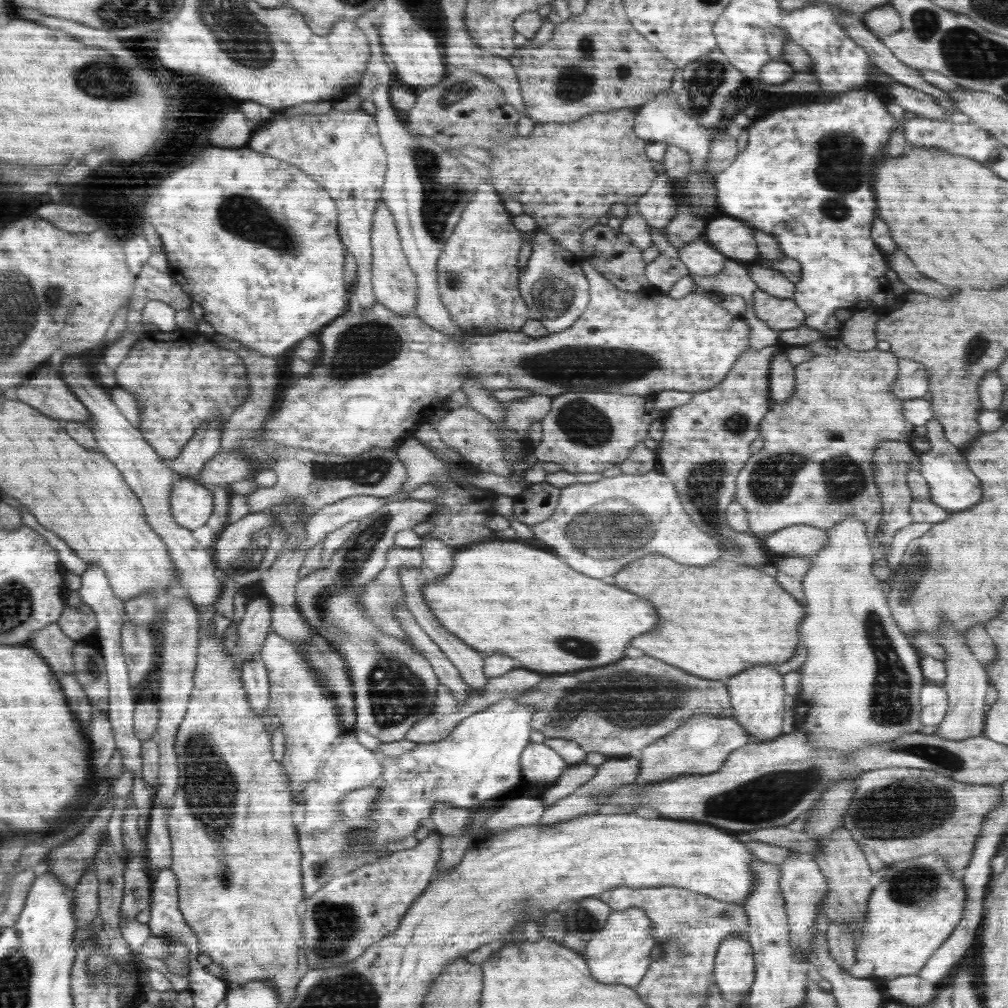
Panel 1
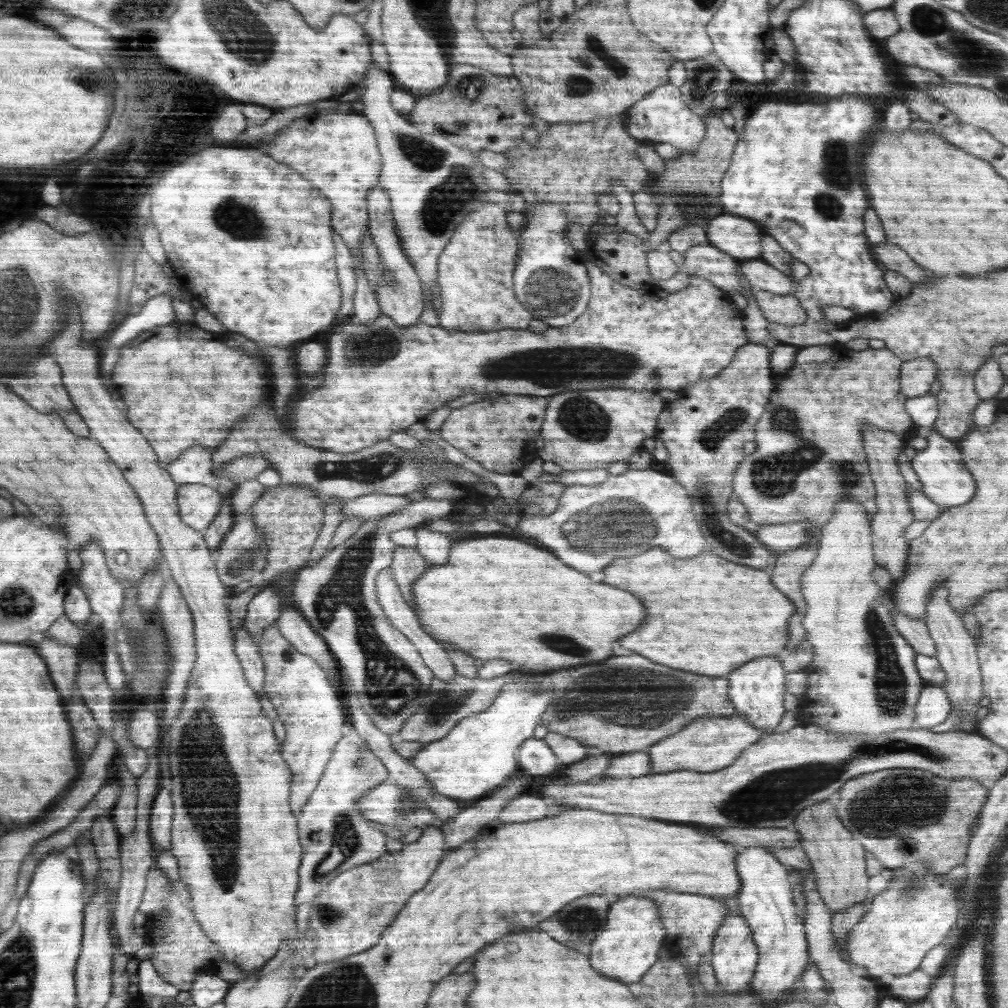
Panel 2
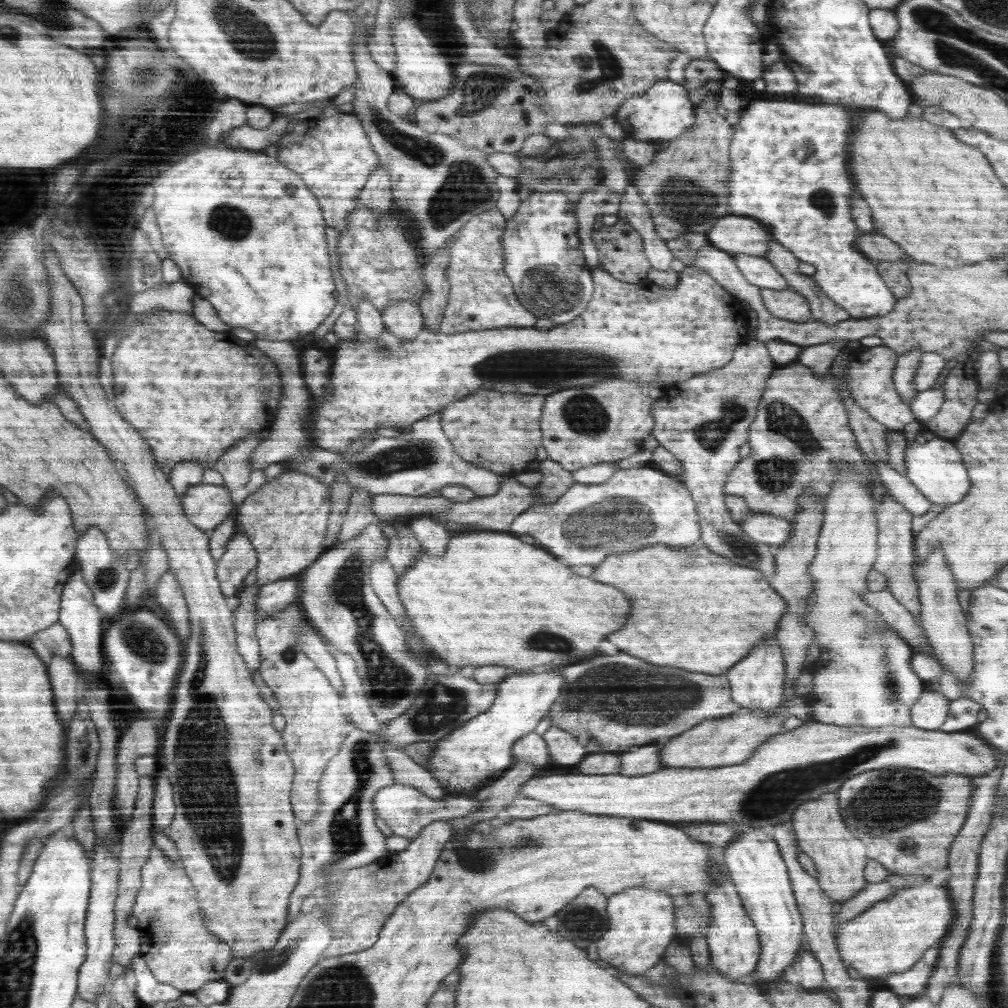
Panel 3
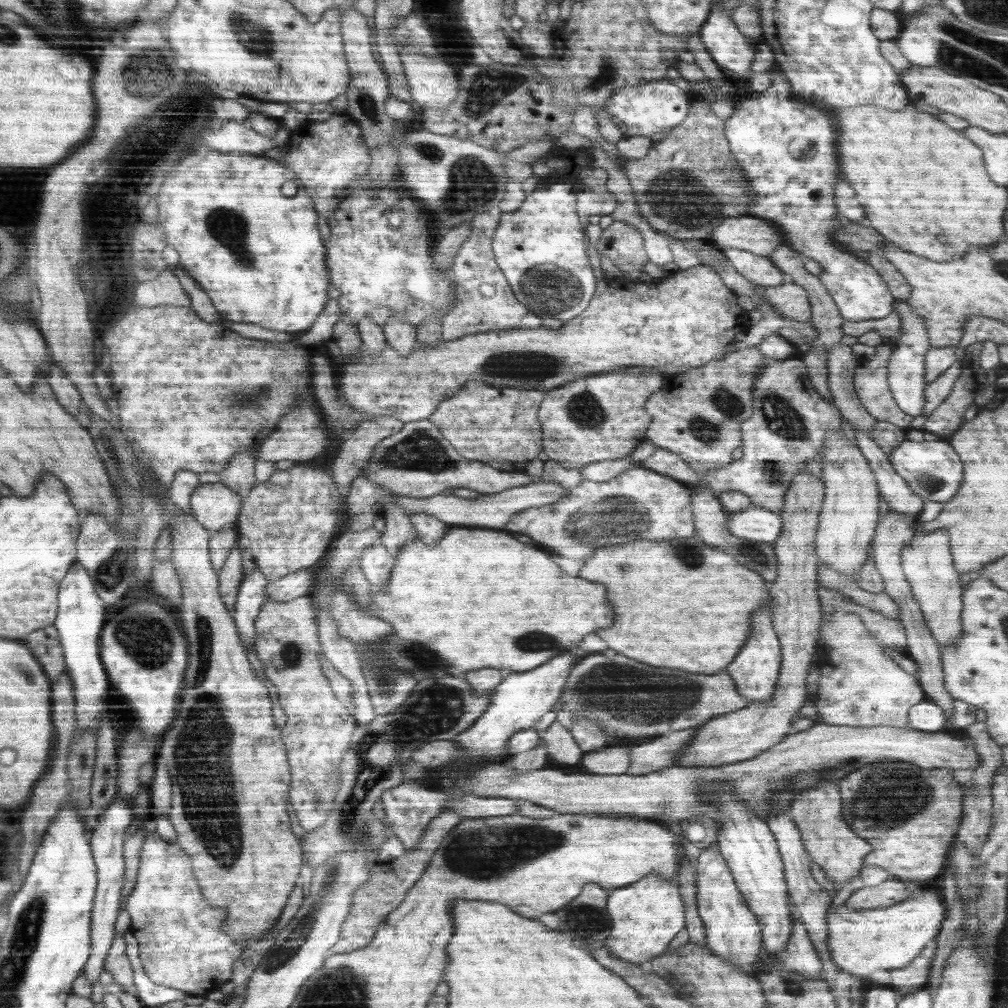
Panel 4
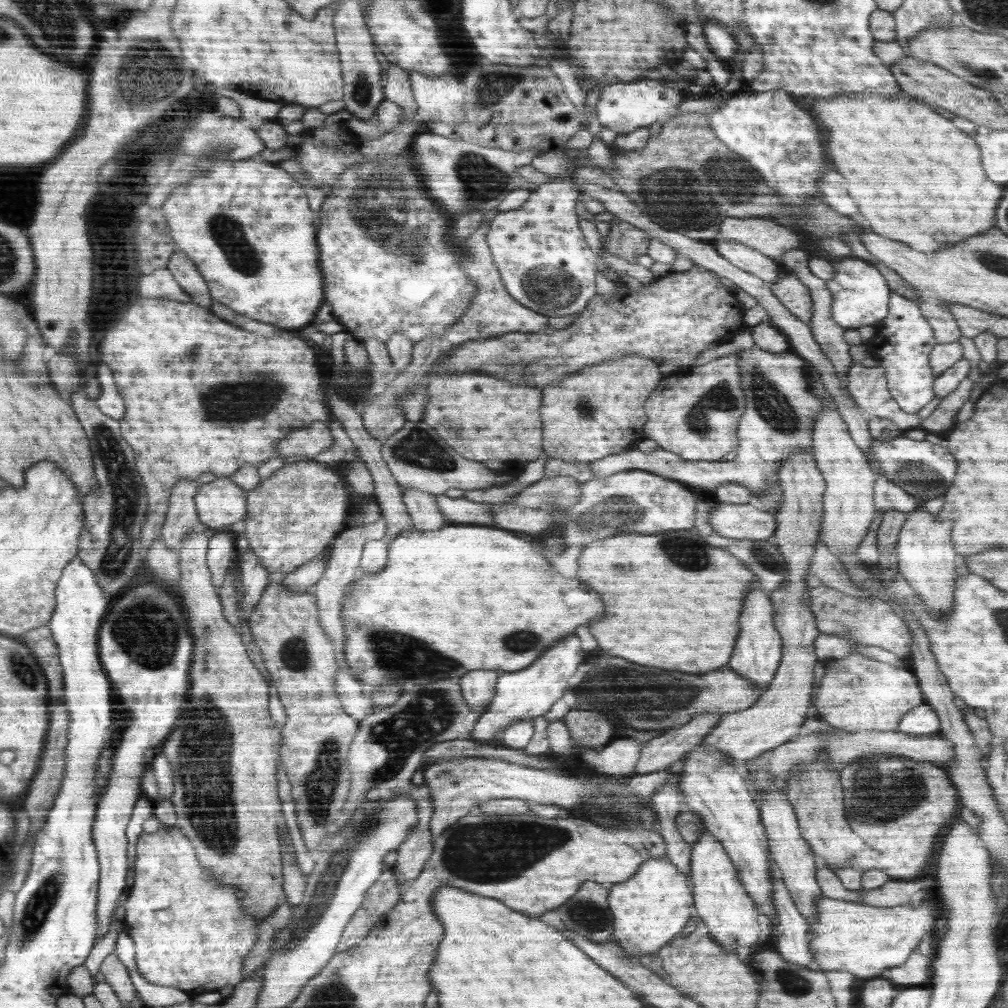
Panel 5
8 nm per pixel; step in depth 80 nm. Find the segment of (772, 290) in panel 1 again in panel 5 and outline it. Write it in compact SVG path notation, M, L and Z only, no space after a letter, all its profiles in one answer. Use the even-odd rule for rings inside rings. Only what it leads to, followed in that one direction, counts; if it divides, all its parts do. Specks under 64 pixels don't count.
M724 239L714 241L716 251L736 268L749 272L769 284L780 279L778 262L743 244Z

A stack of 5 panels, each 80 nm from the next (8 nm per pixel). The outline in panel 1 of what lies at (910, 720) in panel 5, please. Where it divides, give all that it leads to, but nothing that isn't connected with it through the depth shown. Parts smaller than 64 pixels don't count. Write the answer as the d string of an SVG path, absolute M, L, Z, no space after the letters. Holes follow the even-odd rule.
M925 682L921 688L922 705L919 721L926 730L931 730L944 720L948 710L947 692L943 684Z

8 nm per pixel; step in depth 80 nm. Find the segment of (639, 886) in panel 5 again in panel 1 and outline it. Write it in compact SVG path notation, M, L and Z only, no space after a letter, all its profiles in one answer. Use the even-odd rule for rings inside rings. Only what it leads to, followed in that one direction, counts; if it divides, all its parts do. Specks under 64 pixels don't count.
M631 906L610 913L602 930L598 930L587 942L582 956L589 965L590 974L598 978L598 982L634 988L648 970L652 948L654 948L652 922L640 907Z

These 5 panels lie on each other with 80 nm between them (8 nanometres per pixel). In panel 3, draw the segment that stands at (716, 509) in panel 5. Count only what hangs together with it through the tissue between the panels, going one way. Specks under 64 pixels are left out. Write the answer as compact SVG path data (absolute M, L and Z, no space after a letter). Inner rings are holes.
M752 512L739 525L752 540L774 547L789 541L792 528L789 520L771 514Z

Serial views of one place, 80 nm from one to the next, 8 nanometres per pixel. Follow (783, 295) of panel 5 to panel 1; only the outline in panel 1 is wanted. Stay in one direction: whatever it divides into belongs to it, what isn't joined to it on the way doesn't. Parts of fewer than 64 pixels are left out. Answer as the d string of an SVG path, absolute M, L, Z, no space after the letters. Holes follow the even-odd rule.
M756 289L753 294L754 314L772 330L790 330L805 324L805 314L794 299L772 296Z

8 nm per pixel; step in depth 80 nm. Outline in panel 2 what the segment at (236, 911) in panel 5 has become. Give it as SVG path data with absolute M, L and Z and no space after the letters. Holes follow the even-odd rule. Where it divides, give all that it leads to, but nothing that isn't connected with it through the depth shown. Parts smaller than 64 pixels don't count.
M157 861L146 873L145 891L138 910L146 916L147 930L144 939L151 942L152 954L149 960L159 972L160 978L173 984L180 991L193 988L198 970L211 972L215 970L217 962L223 961L223 954L219 948L207 937L195 918L191 892L182 880L168 882L162 865Z

